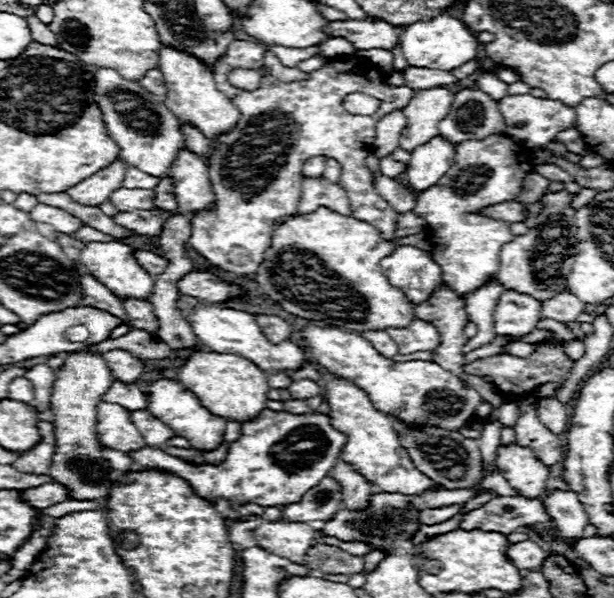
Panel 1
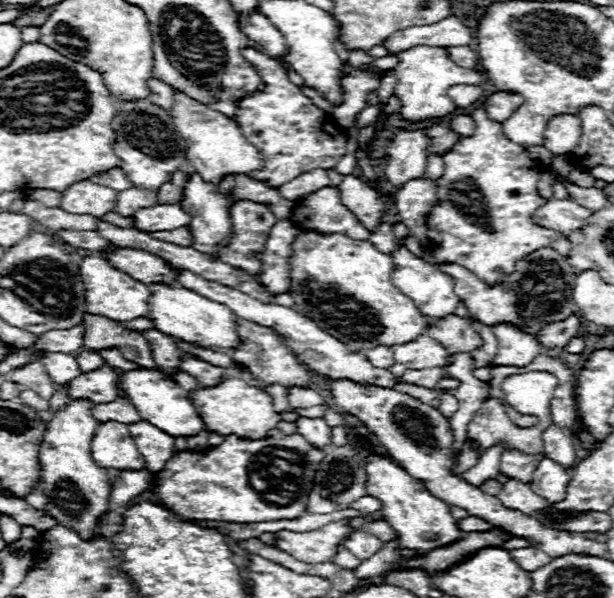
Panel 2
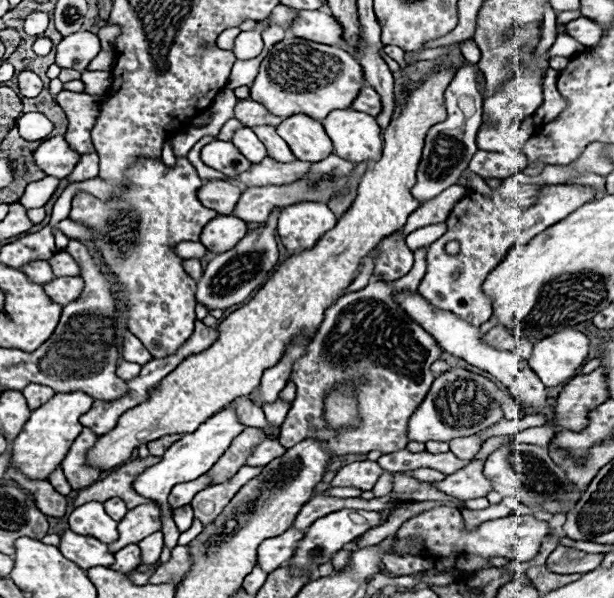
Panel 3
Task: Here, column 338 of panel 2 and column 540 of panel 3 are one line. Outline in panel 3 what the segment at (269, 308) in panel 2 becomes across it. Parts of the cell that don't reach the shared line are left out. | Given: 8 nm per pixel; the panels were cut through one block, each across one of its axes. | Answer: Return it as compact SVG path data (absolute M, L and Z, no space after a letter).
M564 330L536 342L528 360L530 368L548 386L558 386L584 364L588 356L588 338L578 330Z

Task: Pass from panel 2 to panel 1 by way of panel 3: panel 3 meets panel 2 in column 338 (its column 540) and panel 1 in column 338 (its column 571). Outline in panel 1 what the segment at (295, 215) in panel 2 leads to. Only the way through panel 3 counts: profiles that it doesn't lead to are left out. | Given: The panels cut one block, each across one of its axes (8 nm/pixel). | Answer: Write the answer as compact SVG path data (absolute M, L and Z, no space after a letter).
M304 178L298 212L300 214L314 212L320 206L330 208L330 210L334 210L342 216L352 216L348 196L338 184L334 184L330 180L324 180L324 178Z

